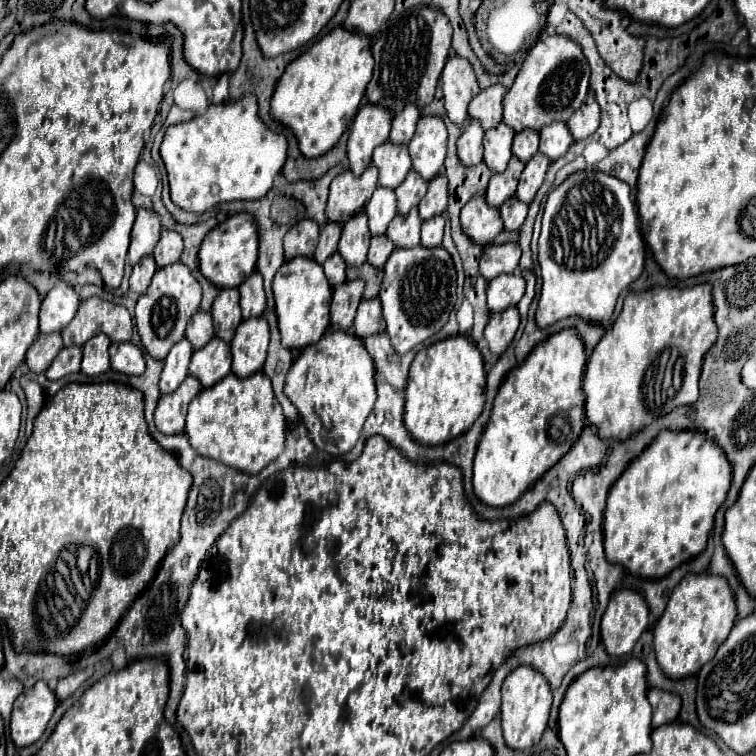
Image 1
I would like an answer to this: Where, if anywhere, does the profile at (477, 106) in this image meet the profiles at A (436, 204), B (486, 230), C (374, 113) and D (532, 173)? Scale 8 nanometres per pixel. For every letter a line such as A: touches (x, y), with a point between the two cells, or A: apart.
A: apart
B: apart
C: apart
D: apart

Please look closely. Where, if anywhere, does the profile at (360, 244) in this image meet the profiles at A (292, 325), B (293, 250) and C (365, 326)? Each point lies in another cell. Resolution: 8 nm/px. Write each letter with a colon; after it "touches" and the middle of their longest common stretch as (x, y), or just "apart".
A: apart
B: apart
C: apart

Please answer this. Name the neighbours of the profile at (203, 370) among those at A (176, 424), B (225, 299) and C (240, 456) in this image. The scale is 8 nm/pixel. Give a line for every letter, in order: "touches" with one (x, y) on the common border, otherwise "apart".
A: touches (197, 378)
B: touches (222, 339)
C: touches (217, 381)

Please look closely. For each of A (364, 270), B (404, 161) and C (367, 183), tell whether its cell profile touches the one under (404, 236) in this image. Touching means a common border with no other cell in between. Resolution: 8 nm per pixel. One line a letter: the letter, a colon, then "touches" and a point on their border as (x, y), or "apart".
A: apart
B: apart
C: apart

